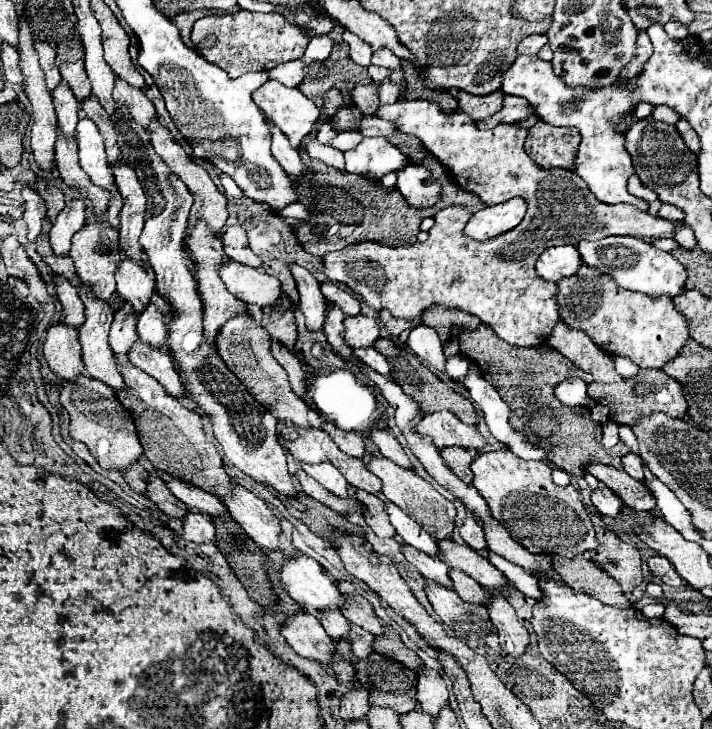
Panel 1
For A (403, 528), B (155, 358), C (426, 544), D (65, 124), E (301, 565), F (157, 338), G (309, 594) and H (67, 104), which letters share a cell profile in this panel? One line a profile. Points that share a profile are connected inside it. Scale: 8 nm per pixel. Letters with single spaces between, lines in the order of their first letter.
A C
B
D H
E G
F

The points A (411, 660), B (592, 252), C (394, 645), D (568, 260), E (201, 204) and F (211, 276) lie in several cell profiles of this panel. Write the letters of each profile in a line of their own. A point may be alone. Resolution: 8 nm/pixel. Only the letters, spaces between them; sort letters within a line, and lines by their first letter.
A C
B
D
E
F

